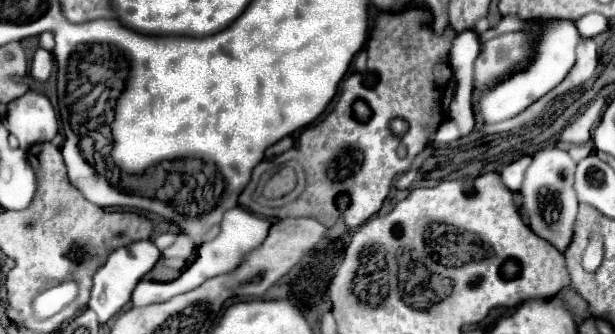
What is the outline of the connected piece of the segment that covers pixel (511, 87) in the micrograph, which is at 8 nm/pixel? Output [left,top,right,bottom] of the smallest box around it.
[480,20,580,124]

